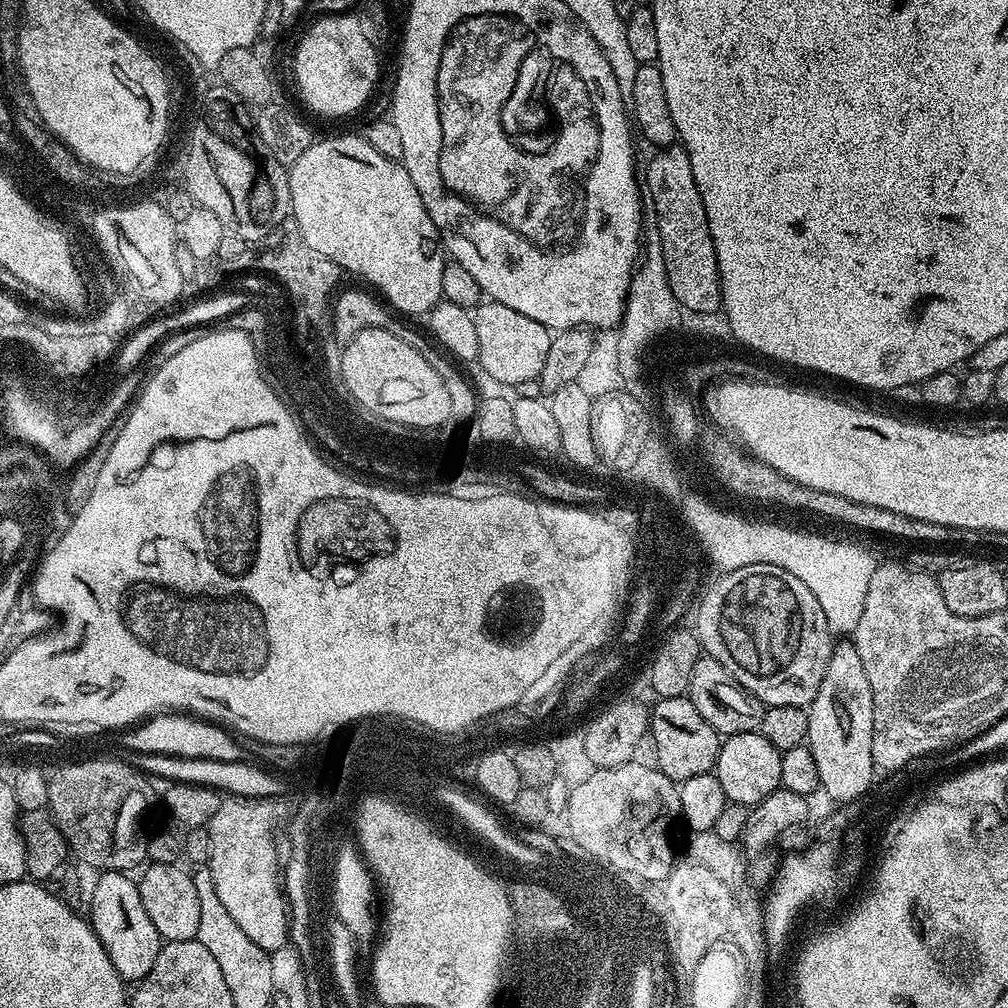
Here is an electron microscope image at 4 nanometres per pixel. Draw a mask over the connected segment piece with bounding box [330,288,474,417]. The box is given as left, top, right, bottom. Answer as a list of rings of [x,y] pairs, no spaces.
[[[352,288],[349,292],[342,292],[335,297],[334,303],[330,308],[330,316],[332,312],[332,332],[336,335],[337,345],[343,346],[347,344],[349,340],[354,339],[357,332],[361,332],[367,328],[381,328],[390,334],[394,334],[394,338],[402,338],[402,342],[406,342],[406,346],[414,346],[414,350],[418,350],[418,354],[422,354],[422,358],[426,358],[426,362],[430,362],[430,366],[434,366],[434,370],[438,370],[438,378],[442,378],[442,382],[446,382],[451,387],[451,395],[454,398],[453,410],[455,413],[459,417],[465,417],[466,414],[473,414],[474,402],[472,406],[471,386],[460,377],[459,370],[455,368],[457,365],[427,335],[424,335],[425,337],[419,336],[410,325],[403,324],[403,322],[408,322],[401,319],[399,315],[389,311],[371,291],[368,291],[369,293],[359,292],[358,289]]]

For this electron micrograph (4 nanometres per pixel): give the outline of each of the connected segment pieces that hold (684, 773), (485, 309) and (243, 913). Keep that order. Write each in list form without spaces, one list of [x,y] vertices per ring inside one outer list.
[[[687,695],[657,699],[656,705],[651,705],[648,730],[652,748],[656,751],[655,767],[660,769],[666,778],[677,782],[686,778],[694,778],[697,774],[712,772],[720,753],[722,737],[720,733],[694,710],[694,702]]]
[[[496,300],[477,304],[471,317],[474,331],[478,334],[476,360],[490,379],[508,386],[539,380],[553,338],[546,326],[534,322],[534,318],[526,318],[526,314],[518,314],[518,310],[510,310],[510,306],[502,306]]]
[[[234,796],[221,799],[214,818],[210,818],[207,830],[212,851],[207,866],[212,871],[214,890],[230,917],[238,924],[251,942],[269,954],[276,954],[280,947],[289,943],[289,909],[282,891],[282,868],[276,865],[276,840],[272,831],[276,823],[285,819],[285,801],[274,796]]]

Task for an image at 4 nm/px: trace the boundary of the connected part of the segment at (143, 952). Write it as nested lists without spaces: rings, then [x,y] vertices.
[[[104,872],[96,880],[92,888],[92,920],[90,919],[90,930],[95,934],[97,940],[102,942],[104,954],[110,958],[112,971],[119,974],[121,981],[138,982],[154,970],[154,962],[162,947],[162,939],[154,923],[150,920],[146,909],[142,906],[142,898],[139,897],[137,881],[131,875],[122,872]]]

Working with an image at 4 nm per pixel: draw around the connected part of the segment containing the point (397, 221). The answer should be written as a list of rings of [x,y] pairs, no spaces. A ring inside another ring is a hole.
[[[363,135],[332,136],[329,140],[317,139],[298,162],[291,164],[288,181],[292,199],[290,216],[313,248],[335,257],[338,267],[345,273],[353,272],[373,284],[368,286],[405,317],[423,317],[440,303],[442,270],[446,263],[444,244],[430,214],[426,214],[426,206],[422,206],[422,194],[418,194],[414,182],[410,182],[410,174],[403,163],[382,158],[374,146],[366,143]]]

